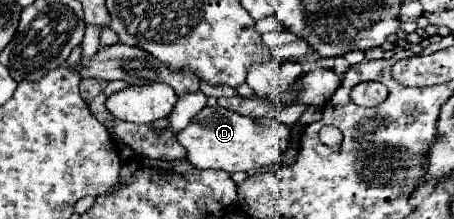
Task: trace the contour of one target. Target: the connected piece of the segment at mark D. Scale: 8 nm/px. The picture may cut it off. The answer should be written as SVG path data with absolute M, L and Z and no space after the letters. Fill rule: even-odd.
M219 105L203 107L185 129L177 133L177 141L187 149L187 161L197 169L221 169L227 173L251 171L273 165L289 145L289 127L269 117L243 117Z

